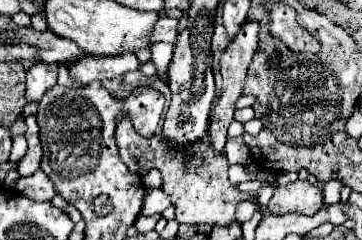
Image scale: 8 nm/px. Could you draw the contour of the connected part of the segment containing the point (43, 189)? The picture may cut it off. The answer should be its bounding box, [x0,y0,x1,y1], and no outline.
[16,169,58,201]

